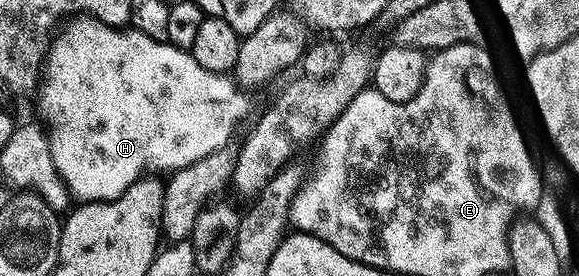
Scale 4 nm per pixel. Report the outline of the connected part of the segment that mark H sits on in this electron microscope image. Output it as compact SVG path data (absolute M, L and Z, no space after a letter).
M88 17L81 18L79 21L81 22L72 24L61 38L59 36L49 50L42 86L38 91L40 109L45 117L43 120L50 126L54 167L73 198L80 197L76 199L84 203L113 201L145 175L171 175L176 170L190 167L192 163L197 163L203 157L221 152L225 148L223 145L232 137L232 117L240 117L244 113L244 97L236 93L237 86L229 74L206 71L206 67L198 67L198 59L194 59L189 50L169 45L167 41L154 41L139 33L137 29L128 27L122 30L118 27L101 25Z

